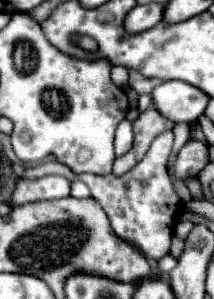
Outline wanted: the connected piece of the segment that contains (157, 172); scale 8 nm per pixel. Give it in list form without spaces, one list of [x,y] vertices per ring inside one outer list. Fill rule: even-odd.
[[[164,131],[162,135],[158,135],[154,139],[152,147],[148,149],[146,157],[136,167],[132,167],[128,173],[124,173],[122,177],[112,175],[112,173],[110,175],[94,175],[94,173],[76,175],[76,173],[72,173],[70,167],[66,167],[60,161],[52,159],[52,161],[44,161],[40,165],[26,165],[26,169],[22,173],[22,179],[62,175],[70,181],[84,181],[90,187],[92,197],[106,211],[106,215],[112,223],[112,229],[118,237],[122,237],[124,241],[136,243],[154,261],[168,255],[168,251],[170,251],[170,255],[180,257],[184,243],[180,239],[172,237],[176,221],[166,221],[164,219],[164,217],[170,217],[170,215],[178,217],[180,209],[182,209],[182,201],[180,201],[180,197],[178,197],[178,193],[174,190],[172,181],[166,173],[166,163],[168,163],[168,157],[172,153],[172,143],[174,143],[174,133],[172,131]],[[170,237],[172,237],[172,247],[170,247]]]

